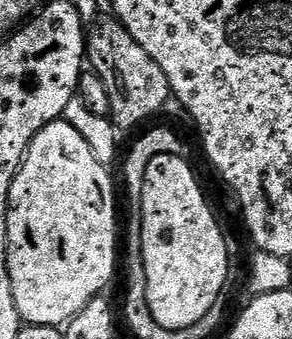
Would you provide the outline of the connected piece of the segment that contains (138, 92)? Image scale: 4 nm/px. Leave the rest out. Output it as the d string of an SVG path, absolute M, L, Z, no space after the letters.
M114 19L96 20L86 34L87 55L86 64L90 72L95 73L105 83L105 91L109 91L109 107L111 108L111 122L116 129L126 131L135 129L138 125L146 126L150 117L155 117L167 101L172 100L169 79L165 79L165 71L153 63L149 51L125 31L125 27Z

